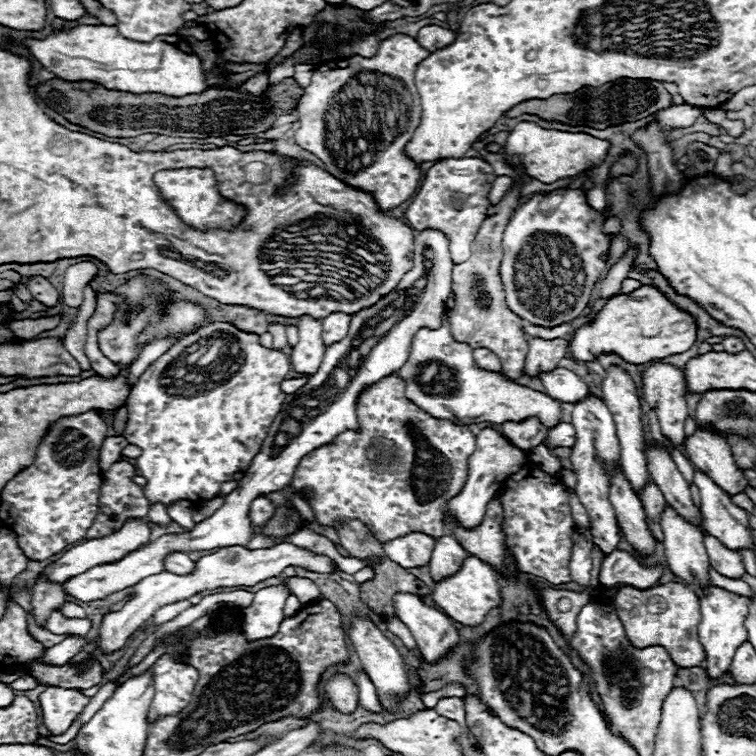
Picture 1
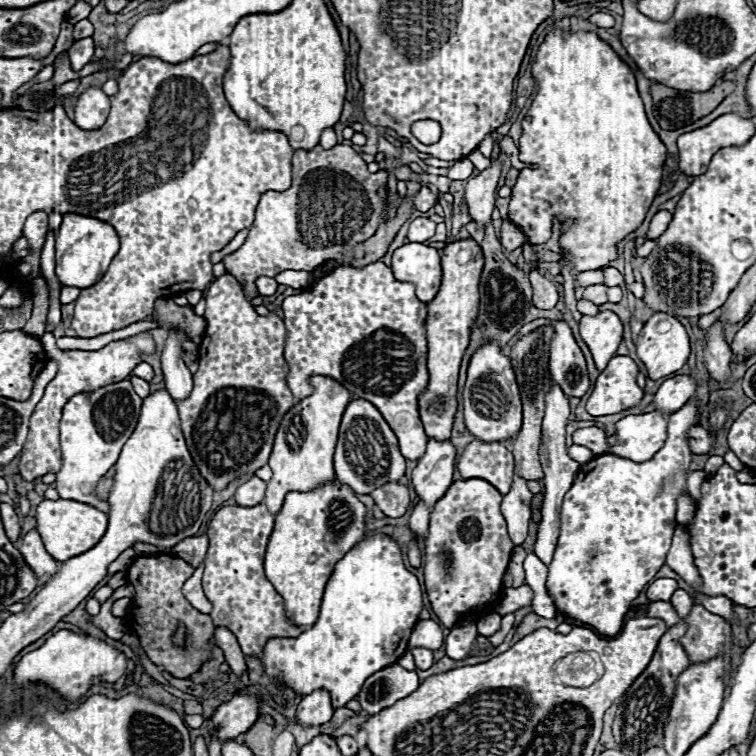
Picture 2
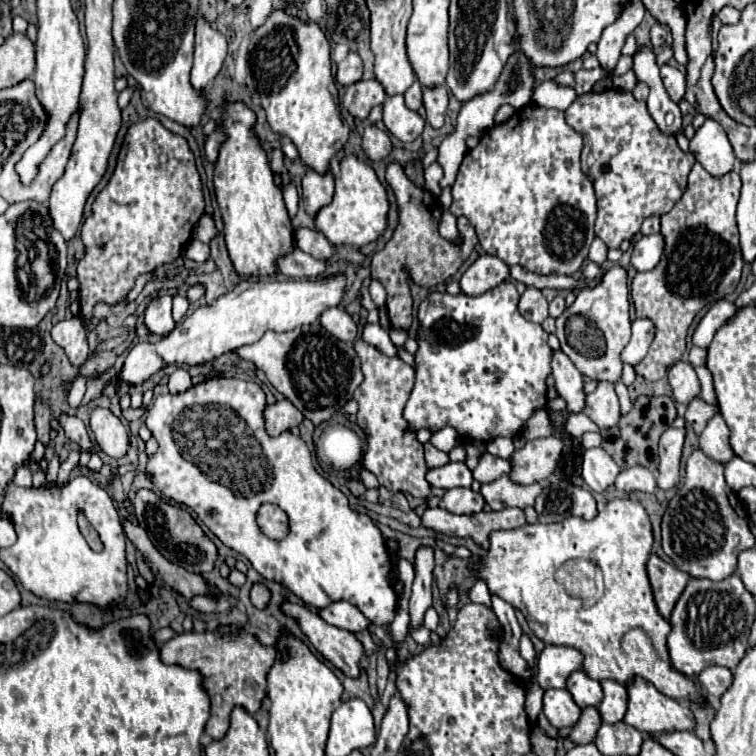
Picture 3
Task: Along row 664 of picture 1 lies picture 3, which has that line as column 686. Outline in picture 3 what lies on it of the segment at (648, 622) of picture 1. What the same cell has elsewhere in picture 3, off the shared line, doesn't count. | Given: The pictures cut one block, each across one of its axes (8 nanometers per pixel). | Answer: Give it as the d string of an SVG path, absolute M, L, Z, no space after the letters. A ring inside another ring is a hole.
M612 500L606 504L602 512L594 520L584 520L584 518L566 518L556 524L526 524L522 528L514 530L498 530L488 536L488 550L484 556L480 556L476 562L468 564L468 570L474 574L476 580L486 582L488 592L500 596L504 602L512 604L512 608L522 610L524 618L528 620L530 630L534 632L536 638L540 638L544 644L562 644L562 646L572 646L584 654L582 662L582 672L586 672L594 680L616 680L620 684L630 684L632 676L642 676L650 684L654 684L656 690L662 694L676 698L676 700L694 700L702 702L704 698L686 698L686 694L702 694L700 686L676 672L670 666L670 656L668 656L668 646L666 638L670 634L670 624L664 620L656 606L654 606L654 596L650 594L650 582L646 578L646 558L650 556L652 550L652 526L648 520L646 510L630 500ZM574 558L584 558L594 564L598 564L604 572L604 582L606 590L596 604L590 608L582 608L578 598L572 598L566 594L564 586L560 586L554 580L556 570L566 562Z

